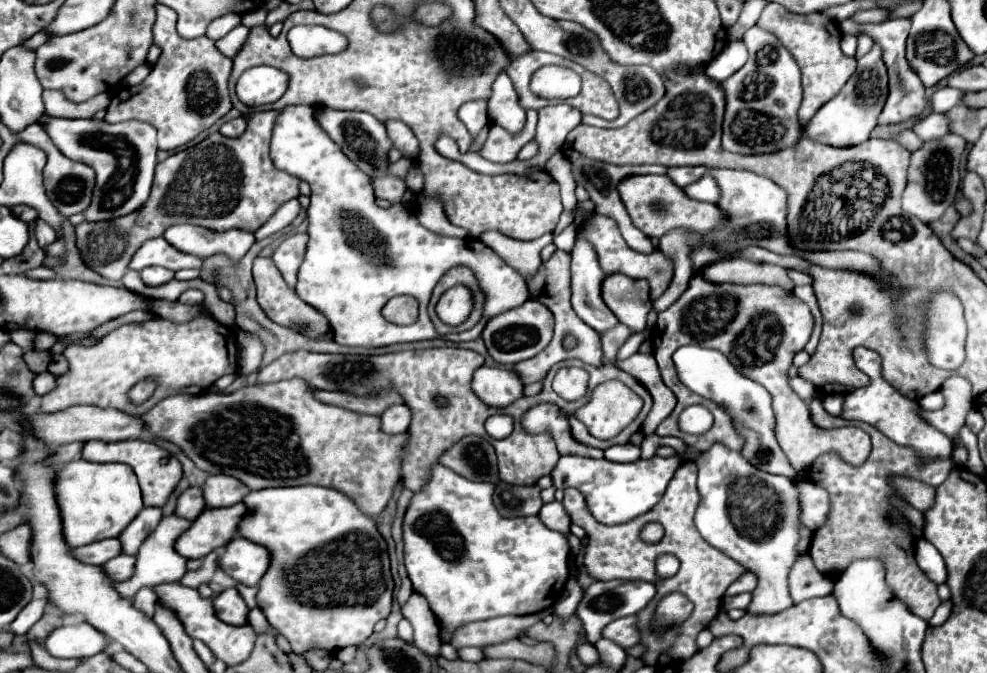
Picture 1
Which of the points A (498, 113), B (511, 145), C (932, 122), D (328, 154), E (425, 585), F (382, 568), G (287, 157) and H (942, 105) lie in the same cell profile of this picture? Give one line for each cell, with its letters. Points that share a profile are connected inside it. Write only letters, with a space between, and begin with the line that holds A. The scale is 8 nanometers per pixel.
A
B
C
D G
E
F
H

